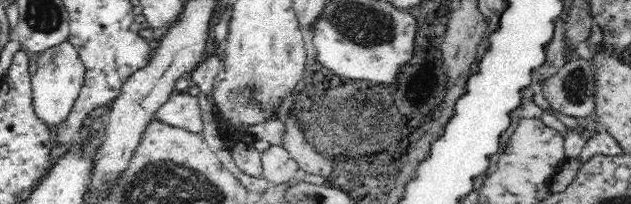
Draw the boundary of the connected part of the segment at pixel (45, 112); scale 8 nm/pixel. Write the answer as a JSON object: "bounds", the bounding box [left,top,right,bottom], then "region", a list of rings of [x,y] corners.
{"bounds":[31,41,86,131],"region":[[[62,41],[52,48],[47,48],[40,53],[36,64],[36,72],[31,74],[31,88],[33,105],[37,116],[55,131],[74,108],[74,101],[78,98],[84,84],[86,67],[80,60],[77,48],[70,41]]]}

